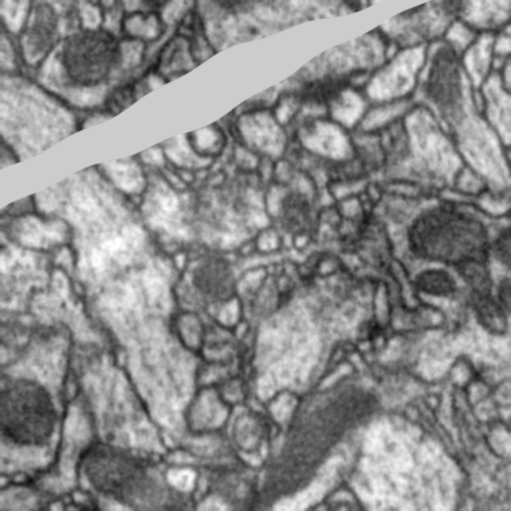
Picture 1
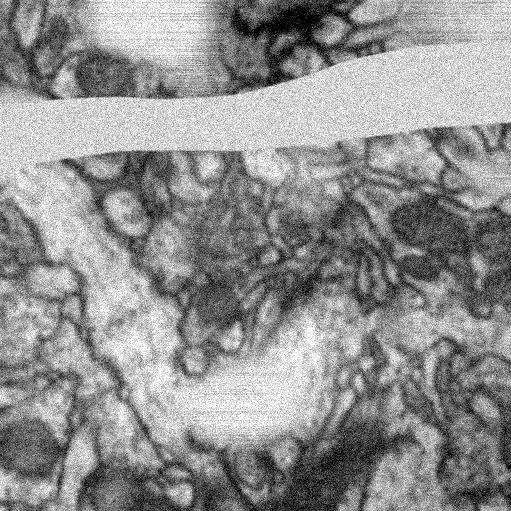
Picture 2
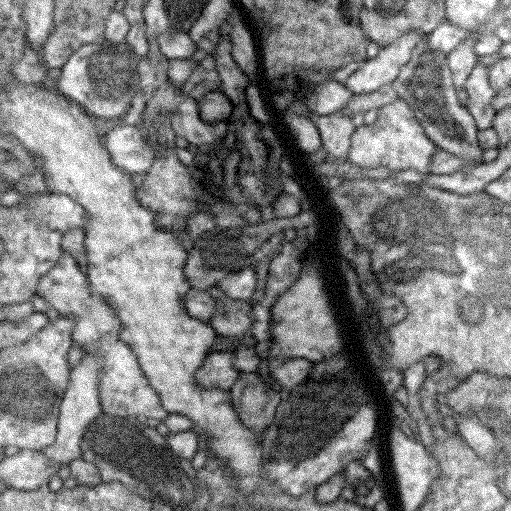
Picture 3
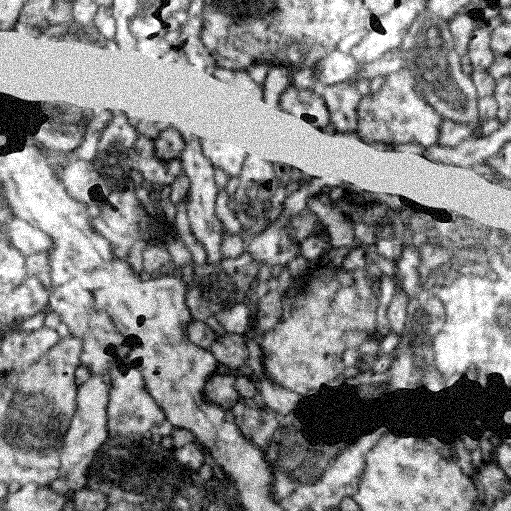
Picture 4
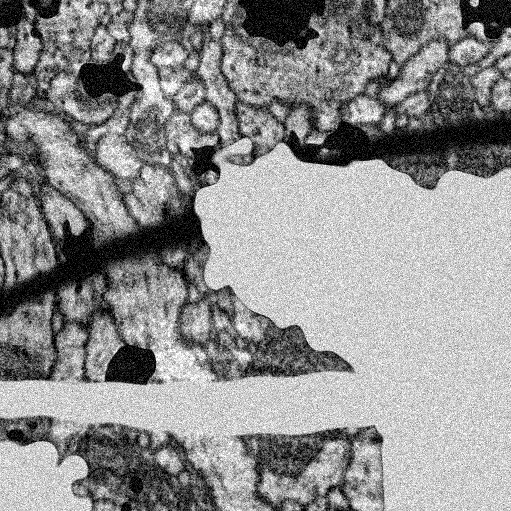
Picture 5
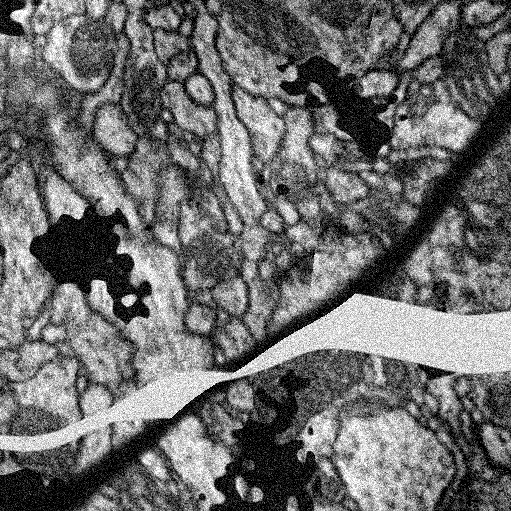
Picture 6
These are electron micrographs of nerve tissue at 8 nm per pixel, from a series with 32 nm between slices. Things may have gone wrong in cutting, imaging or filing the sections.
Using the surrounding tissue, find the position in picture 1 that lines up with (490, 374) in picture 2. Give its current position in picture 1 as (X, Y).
(509, 407)

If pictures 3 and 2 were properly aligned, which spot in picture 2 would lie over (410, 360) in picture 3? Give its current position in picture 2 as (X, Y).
(426, 343)

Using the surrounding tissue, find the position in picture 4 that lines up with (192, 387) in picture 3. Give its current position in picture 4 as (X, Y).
(195, 404)

